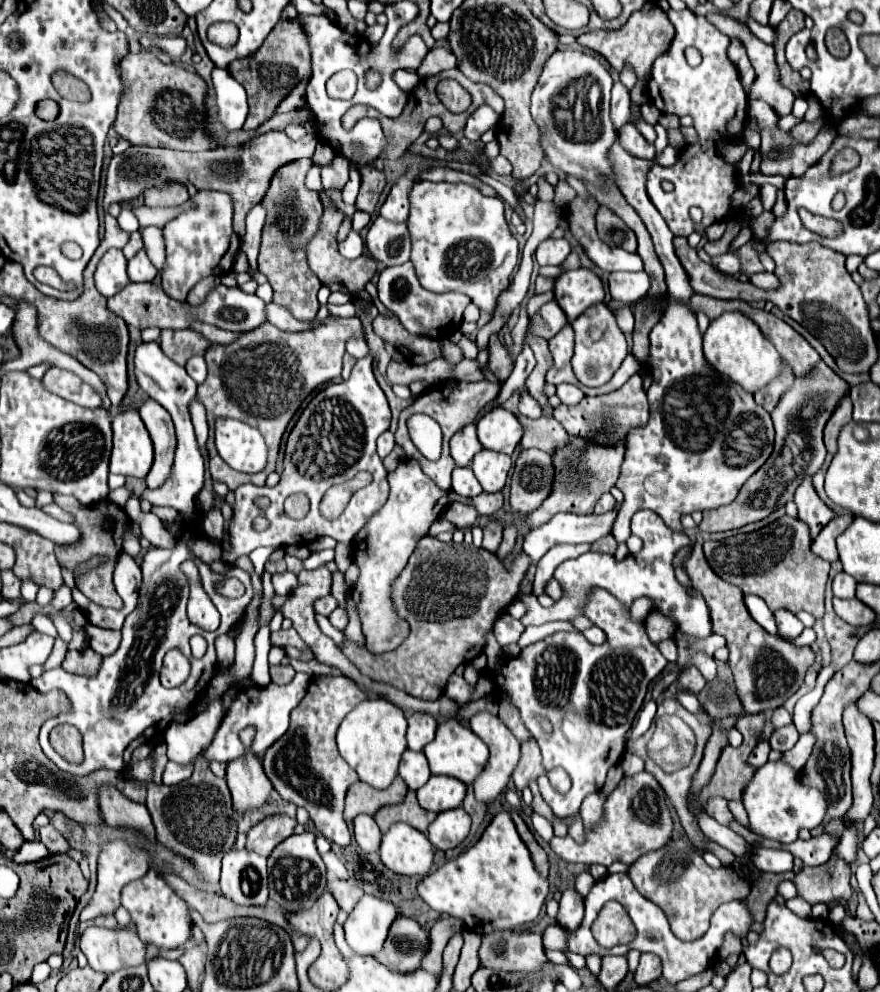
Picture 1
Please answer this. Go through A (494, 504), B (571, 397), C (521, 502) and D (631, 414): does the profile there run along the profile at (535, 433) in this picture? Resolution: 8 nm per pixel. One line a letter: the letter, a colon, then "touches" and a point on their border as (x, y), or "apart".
A: apart
B: apart
C: touches (537, 448)
D: touches (560, 424)

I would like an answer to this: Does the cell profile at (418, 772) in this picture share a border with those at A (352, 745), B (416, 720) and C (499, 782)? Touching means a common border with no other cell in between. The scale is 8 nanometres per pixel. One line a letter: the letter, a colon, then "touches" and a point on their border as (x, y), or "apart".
A: touches (399, 761)
B: touches (414, 750)
C: apart

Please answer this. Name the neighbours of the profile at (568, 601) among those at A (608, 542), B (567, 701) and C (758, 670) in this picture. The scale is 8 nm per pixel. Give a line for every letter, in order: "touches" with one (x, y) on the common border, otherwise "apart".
A: touches (598, 551)
B: touches (609, 594)
C: touches (709, 612)

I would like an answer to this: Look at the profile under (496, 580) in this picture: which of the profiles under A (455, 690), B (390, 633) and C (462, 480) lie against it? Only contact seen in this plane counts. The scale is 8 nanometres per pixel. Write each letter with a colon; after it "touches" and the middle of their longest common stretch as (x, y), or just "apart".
A: touches (446, 683)
B: touches (395, 605)
C: apart

